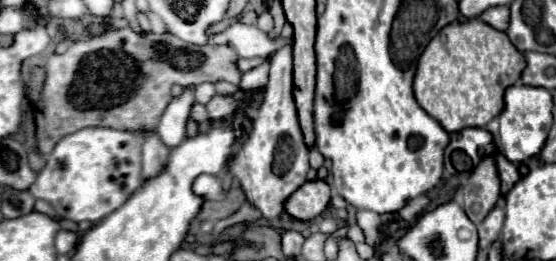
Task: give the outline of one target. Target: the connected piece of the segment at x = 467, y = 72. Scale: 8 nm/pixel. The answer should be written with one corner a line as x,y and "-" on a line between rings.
479,18
467,20
467,22
453,22
441,28
437,36
427,44
425,52
417,60
415,80
413,80
413,92
419,102
419,106
435,118
447,132
457,132
463,128
483,128
487,126
497,114
503,110
503,94
509,86
513,86
521,70
525,68
523,54
509,42
505,32
499,32
491,28
489,24
481,22

